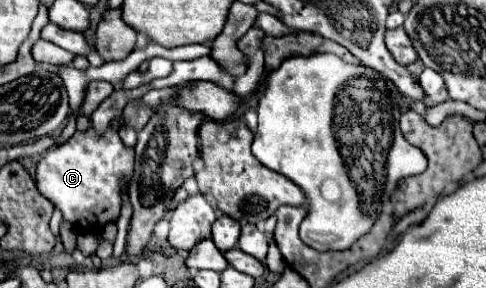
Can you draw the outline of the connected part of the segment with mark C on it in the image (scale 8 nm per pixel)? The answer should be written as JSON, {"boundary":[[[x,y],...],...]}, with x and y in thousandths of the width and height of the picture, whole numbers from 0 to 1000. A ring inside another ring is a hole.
{"boundary":[[[191,448],[179,462],[154,462],[138,497],[101,517],[84,552],[76,573],[76,656],[117,726],[126,726],[130,760],[146,781],[167,802],[204,809],[204,788],[245,760],[245,622],[253,615],[261,628],[270,615],[274,559],[274,517],[261,517],[233,448],[220,448],[212,476],[200,476]]]}

